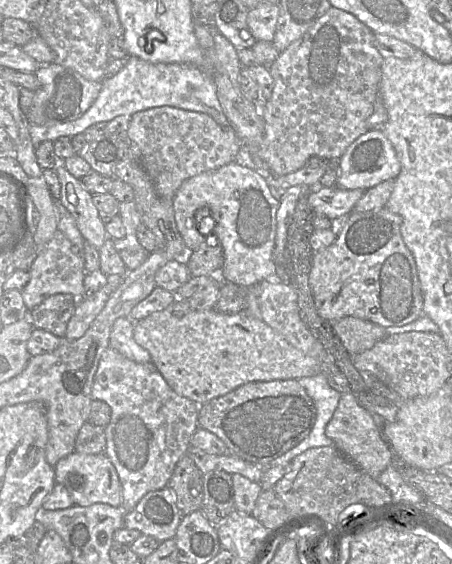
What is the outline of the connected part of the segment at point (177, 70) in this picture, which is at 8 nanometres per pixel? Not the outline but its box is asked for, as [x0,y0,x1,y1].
[29,56,232,148]

